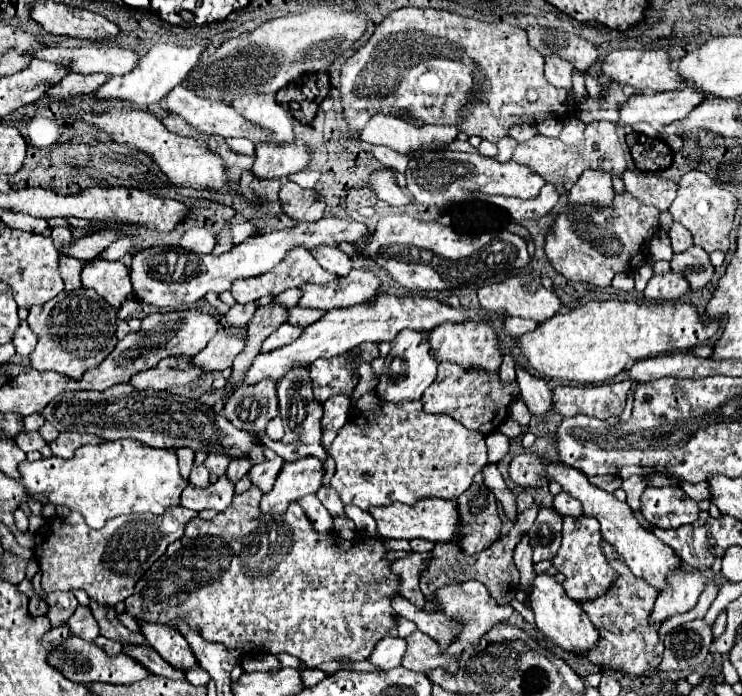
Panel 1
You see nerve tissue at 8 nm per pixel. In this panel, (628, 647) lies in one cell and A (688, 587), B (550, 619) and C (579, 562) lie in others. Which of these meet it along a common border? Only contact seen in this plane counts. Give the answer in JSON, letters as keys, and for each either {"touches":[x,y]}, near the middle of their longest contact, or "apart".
{"A":{"touches":[651,610]},"B":{"touches":[594,627]},"C":{"touches":[614,578]}}

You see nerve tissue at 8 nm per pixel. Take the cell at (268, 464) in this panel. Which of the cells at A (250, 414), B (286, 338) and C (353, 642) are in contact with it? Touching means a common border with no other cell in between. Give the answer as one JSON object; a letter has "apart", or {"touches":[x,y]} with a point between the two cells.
{"A":"apart","B":"apart","C":{"touches":[258,487]}}

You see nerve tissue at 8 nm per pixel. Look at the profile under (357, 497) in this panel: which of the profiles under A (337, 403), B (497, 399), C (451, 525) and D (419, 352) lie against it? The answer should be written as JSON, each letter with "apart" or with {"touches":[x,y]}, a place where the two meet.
{"A":{"touches":[338,430]},"B":{"touches":[452,417]},"C":{"touches":[411,503]},"D":{"touches":[404,402]}}

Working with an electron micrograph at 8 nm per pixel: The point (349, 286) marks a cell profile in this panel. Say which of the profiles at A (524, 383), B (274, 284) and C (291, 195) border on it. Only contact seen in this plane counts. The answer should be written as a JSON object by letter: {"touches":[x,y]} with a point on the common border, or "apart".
{"A":"apart","B":{"touches":[319,284]},"C":"apart"}

